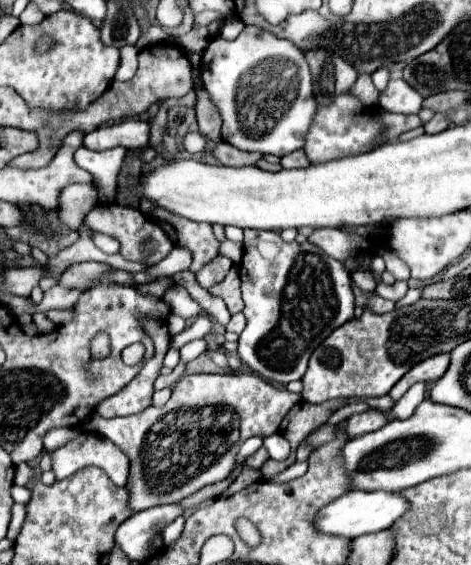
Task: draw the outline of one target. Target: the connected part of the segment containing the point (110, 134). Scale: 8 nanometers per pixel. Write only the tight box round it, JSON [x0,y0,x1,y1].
[83,119,149,151]

